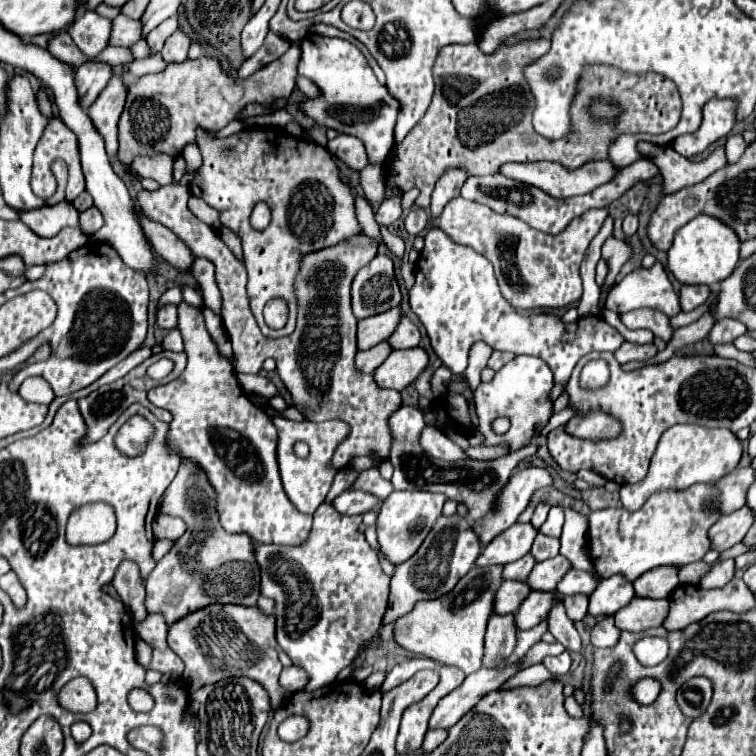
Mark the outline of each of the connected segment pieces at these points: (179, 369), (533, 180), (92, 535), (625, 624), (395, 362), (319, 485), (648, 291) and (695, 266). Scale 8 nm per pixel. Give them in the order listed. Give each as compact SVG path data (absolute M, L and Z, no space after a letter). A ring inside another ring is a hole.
M161 351L161 353L157 353L157 355L151 355L147 361L143 361L143 363L137 365L135 369L131 369L123 379L119 379L119 381L115 381L115 383L111 383L111 385L103 385L101 389L97 389L97 391L93 391L91 395L87 395L87 397L83 397L83 399L77 401L77 403L79 403L79 411L81 411L81 415L83 415L83 419L85 419L85 425L87 425L87 443L99 441L99 439L107 433L107 429L117 421L117 417L121 415L121 411L127 409L131 403L141 403L141 405L145 405L147 409L151 407L151 403L149 403L149 399L147 399L147 391L149 391L153 385L157 385L157 381L151 381L151 379L145 375L145 369L147 369L155 359L161 359L161 357L169 357L169 359L175 363L175 367L173 371L171 371L171 375L167 377L167 381L177 379L177 377L183 373L183 367L185 367L185 363L187 363L187 355L185 355L185 353Z
M539 161L539 163L507 163L499 169L501 175L527 183L527 185L535 185L539 189L543 189L545 193L563 199L563 197L573 197L573 195L585 195L593 189L597 189L599 185L605 185L609 181L613 181L619 175L619 169L615 165L611 165L609 161L597 161L597 163L585 163L577 169L567 169L563 165L551 163L551 161Z
M108 503L83 505L67 523L67 541L71 545L85 543L85 539L89 543L102 543L114 535L116 526L114 509Z
M633 597L629 605L615 613L615 625L621 631L641 633L653 627L661 627L669 613L667 599L649 599L649 597Z
M423 347L393 351L383 361L383 365L379 365L373 377L379 387L403 391L419 377L419 373L427 367L427 363L429 363L429 355Z
M269 415L279 441L277 441L277 465L279 465L279 475L283 481L283 489L289 497L289 501L307 515L313 515L317 511L317 507L325 501L331 483L337 475L337 469L331 465L331 457L335 451L335 445L339 445L339 441L343 441L343 429L341 429L341 421L327 421L327 423L311 423L311 421L303 421L303 423L295 423L289 421L281 415ZM295 441L305 441L311 451L309 457L299 459L293 453L293 443Z
M659 261L649 269L639 267L631 271L621 283L615 283L605 307L615 313L647 307L657 309L667 317L673 317L681 311L677 293L667 279L665 267Z
M699 215L677 231L673 245L667 251L669 269L685 285L703 283L713 287L715 283L727 279L733 273L733 269L739 263L739 249L741 249L741 239L731 227L727 227L723 221L711 215Z

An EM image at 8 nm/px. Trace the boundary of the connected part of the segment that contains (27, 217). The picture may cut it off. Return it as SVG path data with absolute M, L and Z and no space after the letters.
M61 201L57 205L43 205L35 209L19 211L19 219L37 235L53 237L63 227L79 227L79 213L73 203Z

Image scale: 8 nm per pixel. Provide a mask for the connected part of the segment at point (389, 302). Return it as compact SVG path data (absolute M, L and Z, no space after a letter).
M377 255L355 275L351 299L357 319L379 315L401 303L395 265L389 255Z

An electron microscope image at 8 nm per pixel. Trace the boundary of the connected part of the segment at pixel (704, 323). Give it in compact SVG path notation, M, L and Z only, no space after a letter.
M707 311L699 321L675 329L675 331L673 331L673 339L667 343L667 347L665 347L663 351L657 353L657 357L653 357L651 361L643 361L643 363L637 363L637 361L627 363L627 365L623 365L623 369L637 369L637 367L643 367L643 365L647 365L647 363L661 363L661 361L667 361L669 357L673 357L675 353L679 353L683 347L705 339L707 333L711 331L711 327L713 327L713 317L711 317L709 311Z

